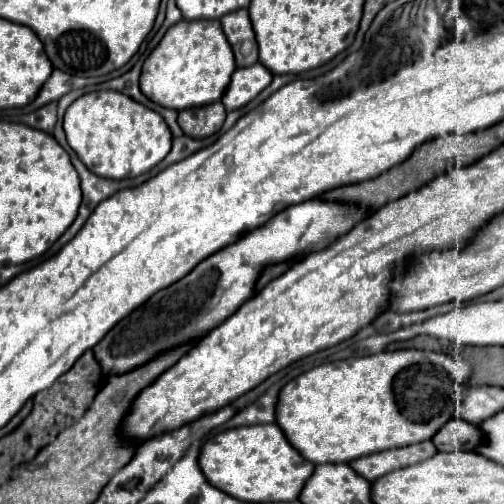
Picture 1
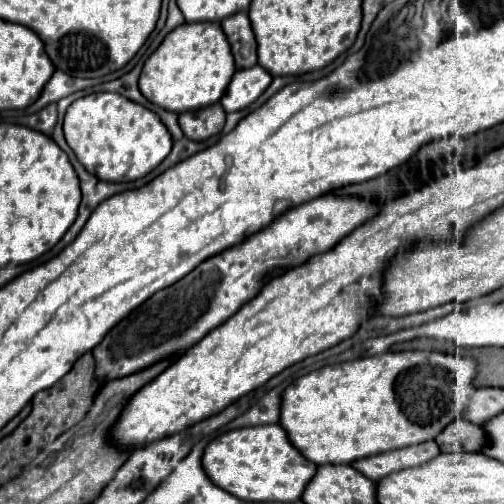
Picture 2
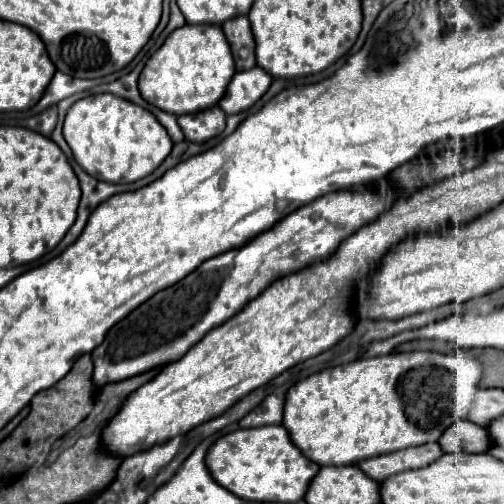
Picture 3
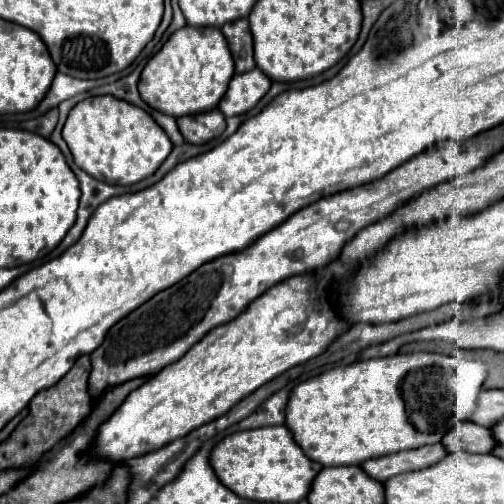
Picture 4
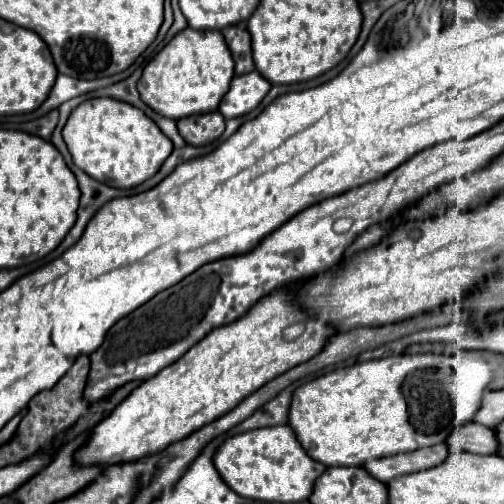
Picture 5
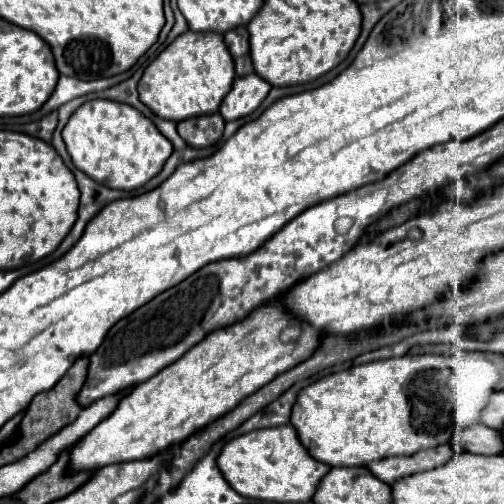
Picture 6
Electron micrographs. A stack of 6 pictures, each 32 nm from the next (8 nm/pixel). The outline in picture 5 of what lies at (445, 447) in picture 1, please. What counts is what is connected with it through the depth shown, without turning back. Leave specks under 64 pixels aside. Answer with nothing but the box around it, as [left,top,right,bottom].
[446,424,498,454]

